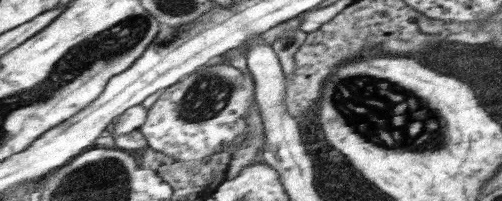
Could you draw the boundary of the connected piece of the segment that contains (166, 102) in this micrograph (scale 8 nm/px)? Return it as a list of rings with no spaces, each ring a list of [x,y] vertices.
[[[229,64],[206,65],[206,68],[197,69],[195,73],[184,77],[178,84],[164,89],[148,108],[145,121],[138,130],[152,150],[166,154],[174,161],[198,161],[227,148],[233,144],[233,141],[236,141],[237,136],[241,136],[246,128],[244,114],[248,112],[250,102],[255,99],[254,90],[254,82],[248,72],[244,74]]]

